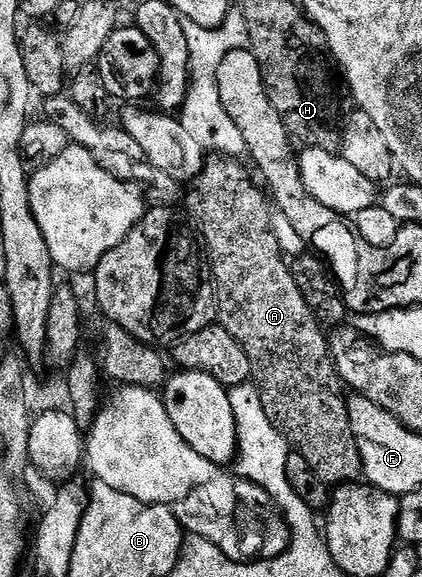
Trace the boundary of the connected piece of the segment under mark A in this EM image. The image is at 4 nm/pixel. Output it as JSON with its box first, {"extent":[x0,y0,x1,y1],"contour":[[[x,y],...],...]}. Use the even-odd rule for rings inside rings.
{"extent":[187,154,363,486],"contour":[[[213,154],[206,159],[205,164],[201,167],[201,172],[199,175],[195,177],[194,180],[191,181],[191,187],[193,188],[190,190],[190,192],[187,192],[187,198],[189,194],[189,208],[187,207],[187,212],[190,217],[198,225],[201,224],[209,224],[209,236],[210,240],[207,240],[207,260],[208,263],[211,265],[211,275],[213,278],[213,282],[215,285],[215,308],[216,308],[216,319],[219,321],[222,328],[225,328],[227,330],[227,334],[231,334],[231,338],[235,338],[235,342],[239,342],[239,346],[243,346],[243,354],[247,354],[247,358],[251,362],[251,370],[253,371],[253,375],[251,377],[252,383],[255,385],[258,392],[261,393],[261,401],[263,402],[263,410],[267,410],[267,418],[271,418],[271,422],[275,425],[276,428],[279,429],[281,433],[284,434],[285,440],[288,442],[290,449],[294,452],[298,452],[299,454],[303,454],[303,458],[307,458],[307,462],[311,465],[311,470],[315,470],[315,474],[319,477],[319,479],[322,480],[324,484],[330,485],[330,486],[338,486],[342,484],[351,484],[357,481],[360,481],[362,479],[363,473],[361,471],[361,455],[359,454],[359,446],[357,445],[357,439],[355,438],[355,434],[351,430],[351,422],[349,421],[349,402],[347,399],[347,389],[341,379],[340,374],[337,372],[337,365],[331,355],[331,344],[330,341],[327,339],[325,340],[325,333],[326,329],[323,327],[323,325],[320,323],[320,321],[317,320],[316,315],[312,312],[312,310],[309,308],[307,302],[304,300],[303,294],[300,292],[300,290],[296,286],[295,278],[292,276],[290,272],[290,265],[287,263],[286,257],[283,255],[281,248],[279,246],[279,242],[276,240],[276,234],[273,232],[273,225],[270,223],[271,220],[271,211],[269,212],[269,208],[267,205],[265,205],[265,200],[267,202],[267,196],[264,191],[260,188],[256,188],[255,185],[253,185],[253,180],[251,177],[249,177],[249,172],[247,169],[244,168],[243,165],[239,164],[241,162],[238,162],[234,157],[232,156],[224,156],[224,155],[218,155]]]}

